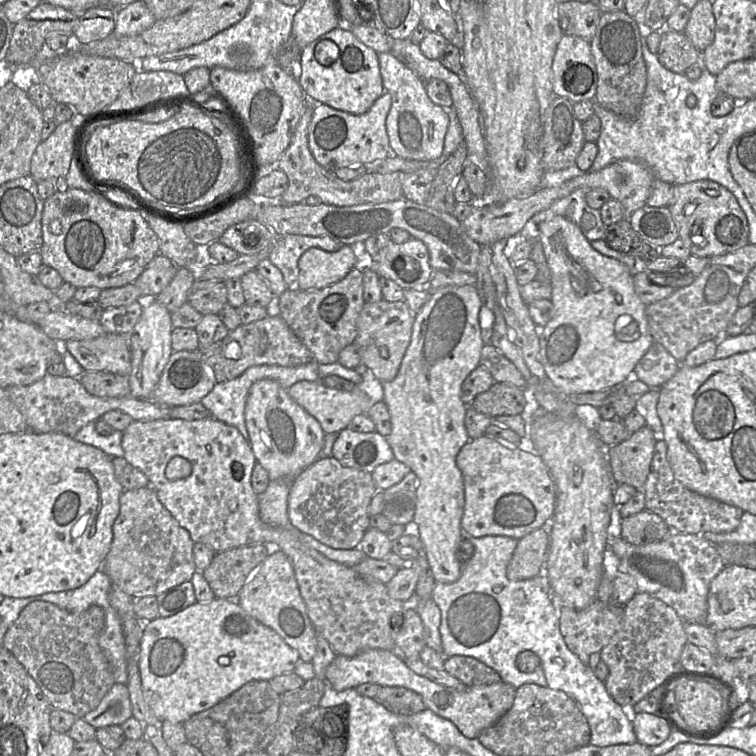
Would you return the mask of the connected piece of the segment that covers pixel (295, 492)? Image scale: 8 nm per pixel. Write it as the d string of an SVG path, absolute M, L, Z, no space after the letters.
M332 455L319 457L292 481L288 517L295 528L331 548L353 549L369 528L368 507L377 491L371 473L345 467Z

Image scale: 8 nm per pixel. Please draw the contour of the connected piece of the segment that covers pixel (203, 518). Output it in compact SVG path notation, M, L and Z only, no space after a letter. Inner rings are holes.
M213 417L198 420L173 418L134 420L123 431L121 444L124 450L123 457L144 473L149 480L149 486L155 490L160 502L179 525L188 531L194 543L205 544L216 553L249 544L263 544L286 554L292 563L308 617L317 634L328 641L337 655L350 657L367 649L395 650L395 632L403 623L402 613L409 603L392 598L386 584L355 571L352 566L326 558L320 552L302 543L289 530L271 526L261 520L258 494L254 492L251 485L256 458L249 442L237 428ZM174 456L181 456L190 462L189 476L178 480L166 478L166 465Z

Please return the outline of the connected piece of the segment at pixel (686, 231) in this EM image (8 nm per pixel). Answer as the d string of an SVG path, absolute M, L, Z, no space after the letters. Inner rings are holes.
M699 180L673 185L673 199L667 207L678 230L679 238L690 251L690 255L711 258L737 251L749 243L747 218L736 197L726 187L714 181ZM694 224L701 235L697 238L693 233L691 242L689 237Z

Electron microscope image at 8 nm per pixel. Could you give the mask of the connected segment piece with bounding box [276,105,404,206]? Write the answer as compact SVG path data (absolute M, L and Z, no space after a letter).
M305 105L291 142L277 162L276 167L283 170L289 179L288 188L280 197L282 203L299 204L309 196L316 196L324 204L353 206L364 203L389 202L404 197L399 179L400 172L382 174L369 170L359 178L344 181L338 178L333 171L321 166L312 155L308 143L308 130L313 111L313 106Z

